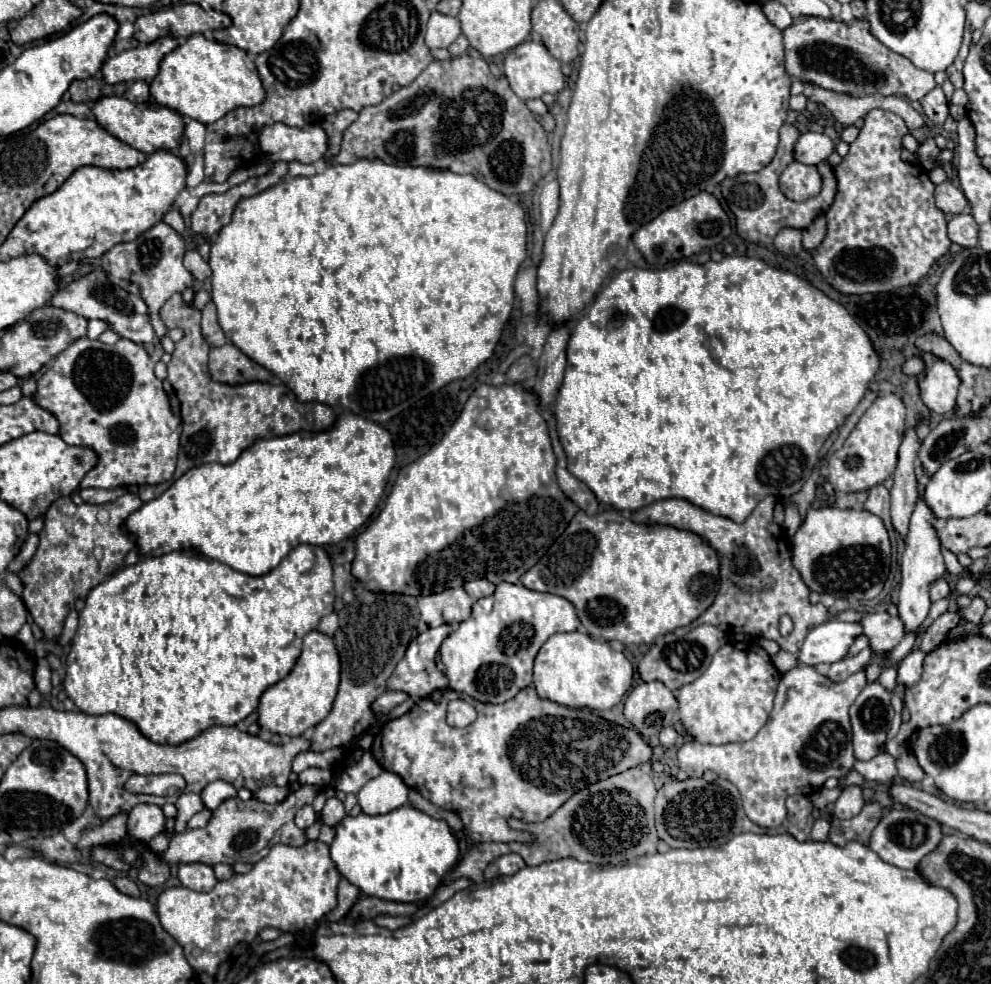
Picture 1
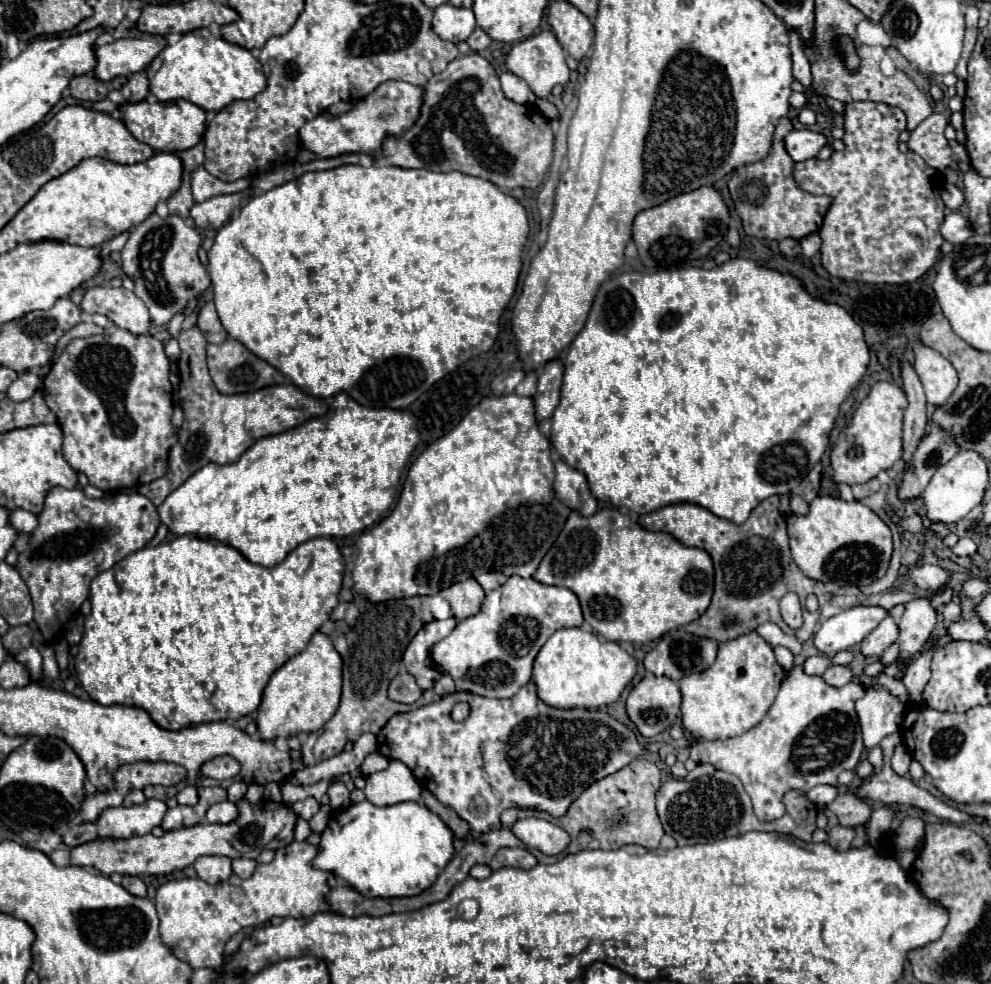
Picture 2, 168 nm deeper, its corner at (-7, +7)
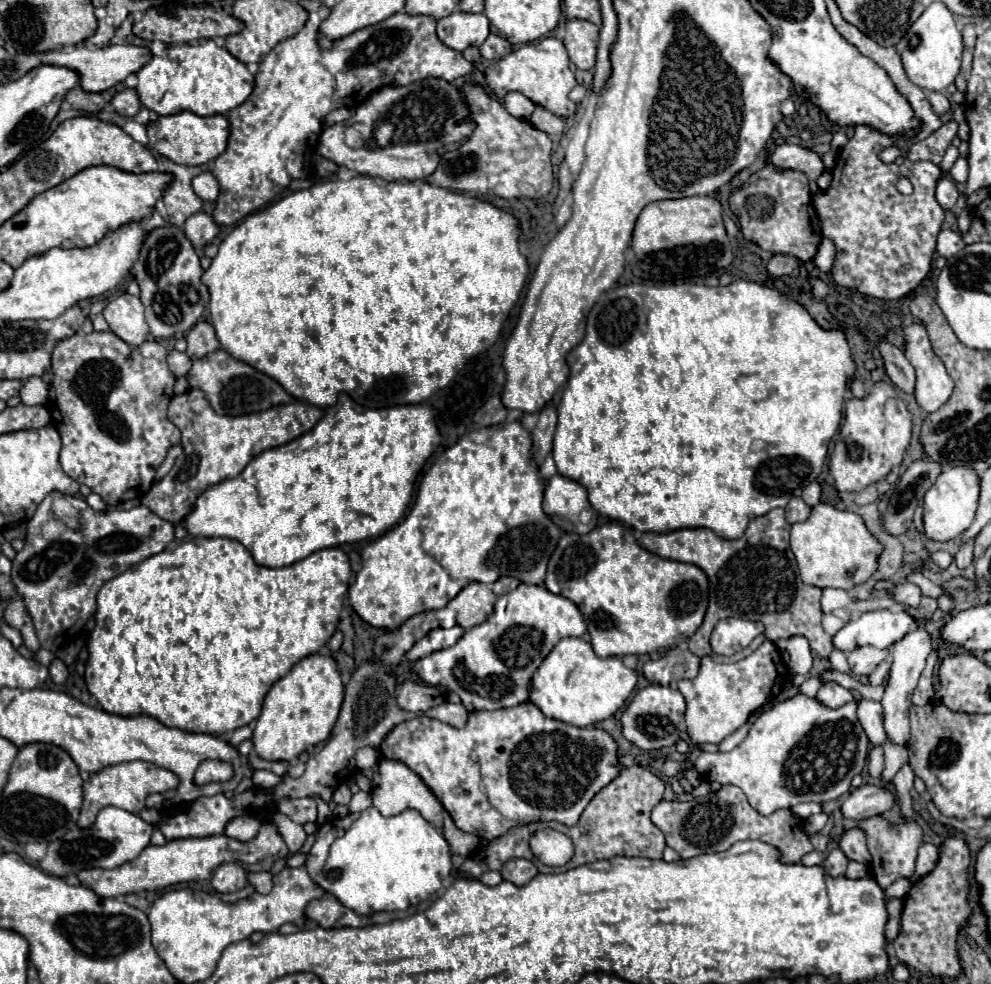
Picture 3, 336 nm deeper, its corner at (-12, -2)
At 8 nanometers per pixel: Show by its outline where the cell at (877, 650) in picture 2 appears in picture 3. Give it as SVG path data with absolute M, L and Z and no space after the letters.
M856 647L854 651L848 653L848 663L850 671L856 677L868 677L880 661L884 661L886 651L876 649L876 647Z

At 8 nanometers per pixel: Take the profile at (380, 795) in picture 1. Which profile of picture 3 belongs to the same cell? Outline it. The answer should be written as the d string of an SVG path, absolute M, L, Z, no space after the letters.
M380 759L378 769L374 771L372 777L372 799L374 799L374 807L384 815L398 815L406 809L416 809L422 813L422 817L432 823L436 829L442 829L442 821L444 821L444 807L442 803L436 799L436 795L432 795L432 791L424 785L424 781L414 775L414 771L410 771L408 767L404 767L404 763L394 761L394 759Z

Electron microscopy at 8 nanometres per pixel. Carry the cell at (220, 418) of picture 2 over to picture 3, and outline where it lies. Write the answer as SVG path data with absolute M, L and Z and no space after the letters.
M190 389L182 395L174 395L168 403L168 419L182 433L182 455L176 459L168 475L152 485L152 489L142 497L142 505L146 505L158 517L176 525L194 509L194 501L210 485L236 477L262 451L280 447L304 435L322 419L322 415L324 409L294 401L288 405L276 405L262 413L226 417L212 411L200 389Z

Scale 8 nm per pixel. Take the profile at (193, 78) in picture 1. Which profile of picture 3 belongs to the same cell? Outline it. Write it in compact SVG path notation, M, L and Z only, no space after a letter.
M212 39L198 45L170 45L166 57L152 57L136 77L140 103L158 115L174 115L180 111L192 111L202 117L226 115L242 105L254 87L254 75L246 65Z

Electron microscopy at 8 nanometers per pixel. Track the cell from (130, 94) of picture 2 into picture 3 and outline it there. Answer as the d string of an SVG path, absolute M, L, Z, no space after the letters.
M124 89L122 93L116 93L112 97L110 105L114 107L116 113L120 113L124 117L134 117L140 111L140 107L142 107L142 103L140 103L140 99L138 99L134 89Z

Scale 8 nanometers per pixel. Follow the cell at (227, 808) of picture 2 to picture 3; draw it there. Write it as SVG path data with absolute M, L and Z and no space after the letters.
M244 815L244 817L232 819L232 821L226 825L226 831L224 831L224 833L226 833L228 837L236 839L236 841L246 843L246 841L252 841L252 839L256 837L258 829L260 829L260 821L258 821L256 817L252 817L252 815Z

